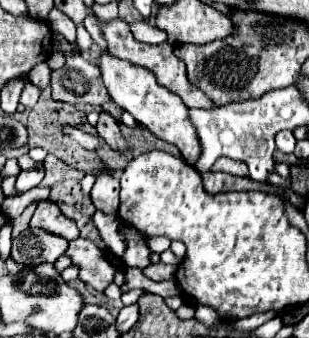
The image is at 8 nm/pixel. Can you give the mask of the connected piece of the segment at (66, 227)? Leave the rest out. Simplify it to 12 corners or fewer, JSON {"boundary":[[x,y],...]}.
{"boundary":[[40,200],[30,226],[80,238],[76,222],[66,218],[52,200]]}

